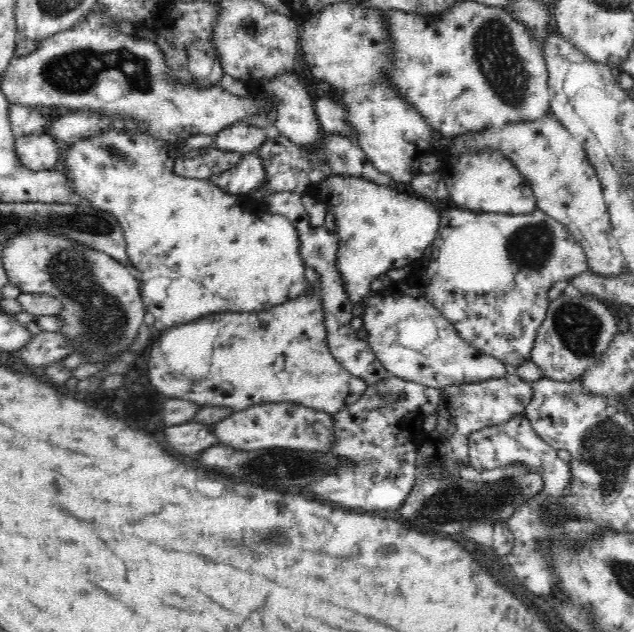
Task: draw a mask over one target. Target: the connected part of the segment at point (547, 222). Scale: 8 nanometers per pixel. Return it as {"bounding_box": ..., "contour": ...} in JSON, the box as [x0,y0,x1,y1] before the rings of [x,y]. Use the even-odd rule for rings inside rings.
{"bounding_box":[415,209,589,370],"contour":[[[457,209],[442,212],[431,256],[431,262],[419,276],[415,287],[453,324],[465,342],[476,350],[502,360],[510,370],[530,360],[537,331],[551,302],[548,292],[552,284],[567,281],[589,268],[583,247],[569,233],[569,229],[539,209],[533,210],[531,214],[473,214]],[[463,224],[493,224],[499,228],[503,238],[507,238],[509,256],[513,258],[517,269],[515,286],[511,292],[497,297],[462,293],[459,288],[453,288],[451,280],[441,276],[441,245],[445,243],[449,246],[453,242],[453,230]]]}

